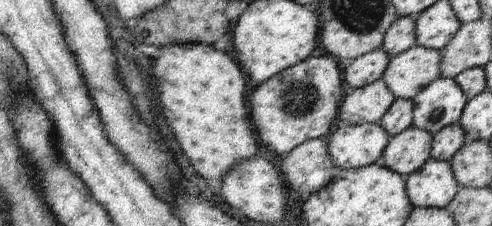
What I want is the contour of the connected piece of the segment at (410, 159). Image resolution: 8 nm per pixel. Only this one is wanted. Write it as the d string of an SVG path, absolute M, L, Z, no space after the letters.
M408 127L390 137L380 158L382 166L403 176L411 175L430 157L433 135L418 127Z

